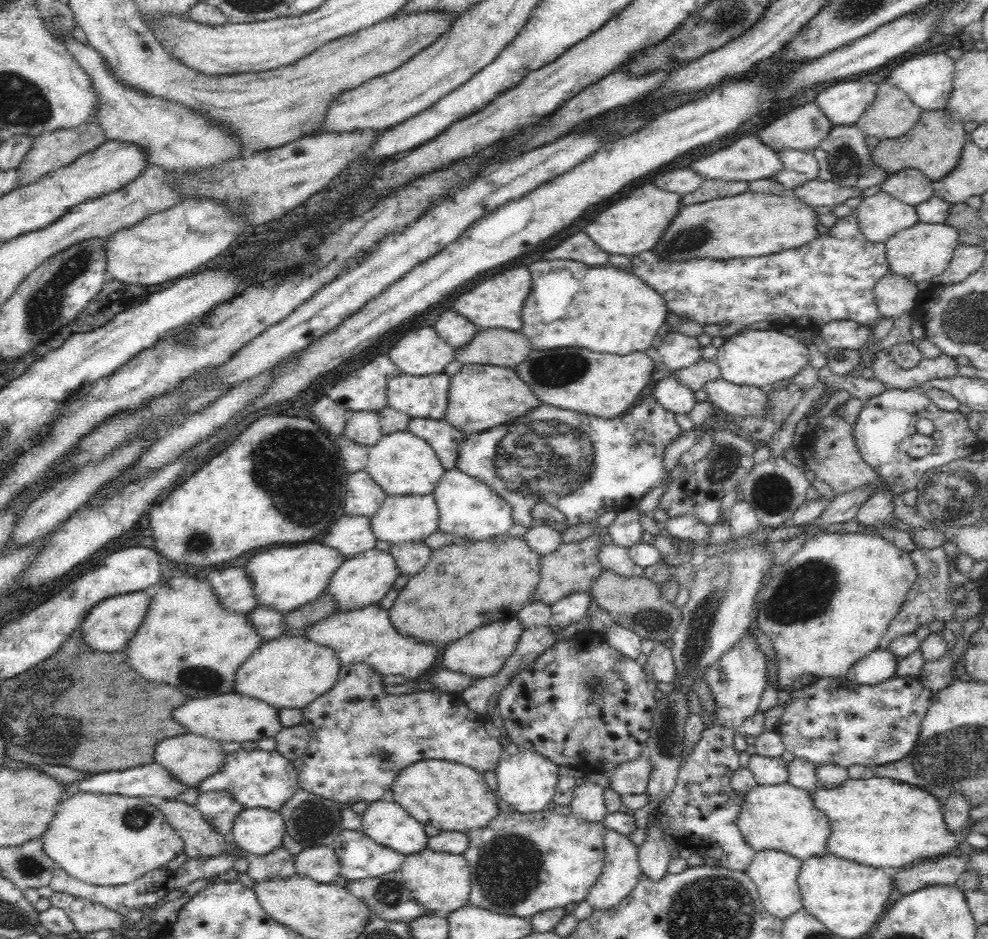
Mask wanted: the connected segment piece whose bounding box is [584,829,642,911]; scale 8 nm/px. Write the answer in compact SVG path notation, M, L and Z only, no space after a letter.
M605 829L604 842L605 861L602 872L598 880L588 888L584 898L594 911L609 909L622 902L634 888L638 876L642 873L639 865L639 848L628 839L627 835L618 834L612 829Z

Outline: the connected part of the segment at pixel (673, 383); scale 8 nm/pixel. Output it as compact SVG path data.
M670 376L658 380L650 396L675 414L689 413L697 403L693 390L680 383L676 377Z

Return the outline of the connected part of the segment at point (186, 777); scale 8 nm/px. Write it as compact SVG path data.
M186 733L164 738L156 743L154 761L160 764L161 768L166 768L172 778L186 786L194 787L208 776L212 776L212 773L218 772L224 763L225 753L220 741L194 733Z

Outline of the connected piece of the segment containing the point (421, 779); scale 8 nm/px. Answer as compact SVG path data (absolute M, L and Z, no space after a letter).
M427 759L410 764L400 770L390 786L393 801L424 825L430 824L440 831L458 831L480 828L498 814L498 794L491 792L476 769L456 762Z

